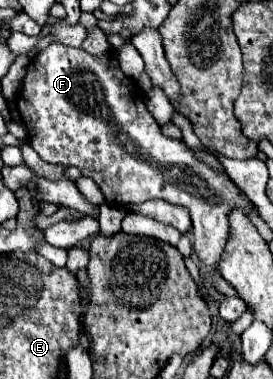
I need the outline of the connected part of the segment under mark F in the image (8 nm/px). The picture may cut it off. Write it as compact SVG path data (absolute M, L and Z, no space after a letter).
M50 44L30 62L18 104L20 118L38 156L48 164L80 168L84 176L92 178L100 186L106 202L140 204L144 200L158 198L188 208L192 218L192 248L206 266L218 266L220 262L224 246L230 238L228 216L234 210L242 210L246 216L250 216L254 210L254 204L224 172L218 172L206 162L198 160L182 140L166 138L160 132L160 126L142 100L140 88L134 80L124 76L114 52L94 56L82 48Z

